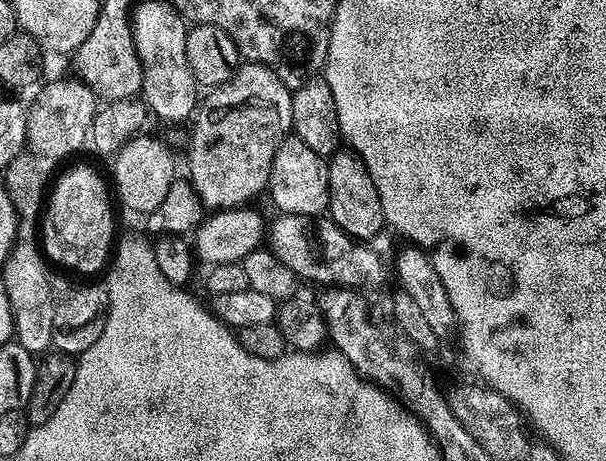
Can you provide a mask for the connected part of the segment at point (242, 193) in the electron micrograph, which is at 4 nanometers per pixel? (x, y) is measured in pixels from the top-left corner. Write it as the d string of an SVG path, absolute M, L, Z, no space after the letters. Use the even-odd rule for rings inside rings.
M246 62L227 84L213 89L207 100L205 97L206 120L200 121L194 130L194 149L190 152L188 173L196 194L200 194L203 209L241 208L267 191L276 150L292 132L292 92L289 87L286 89L285 82L277 74L271 65Z

